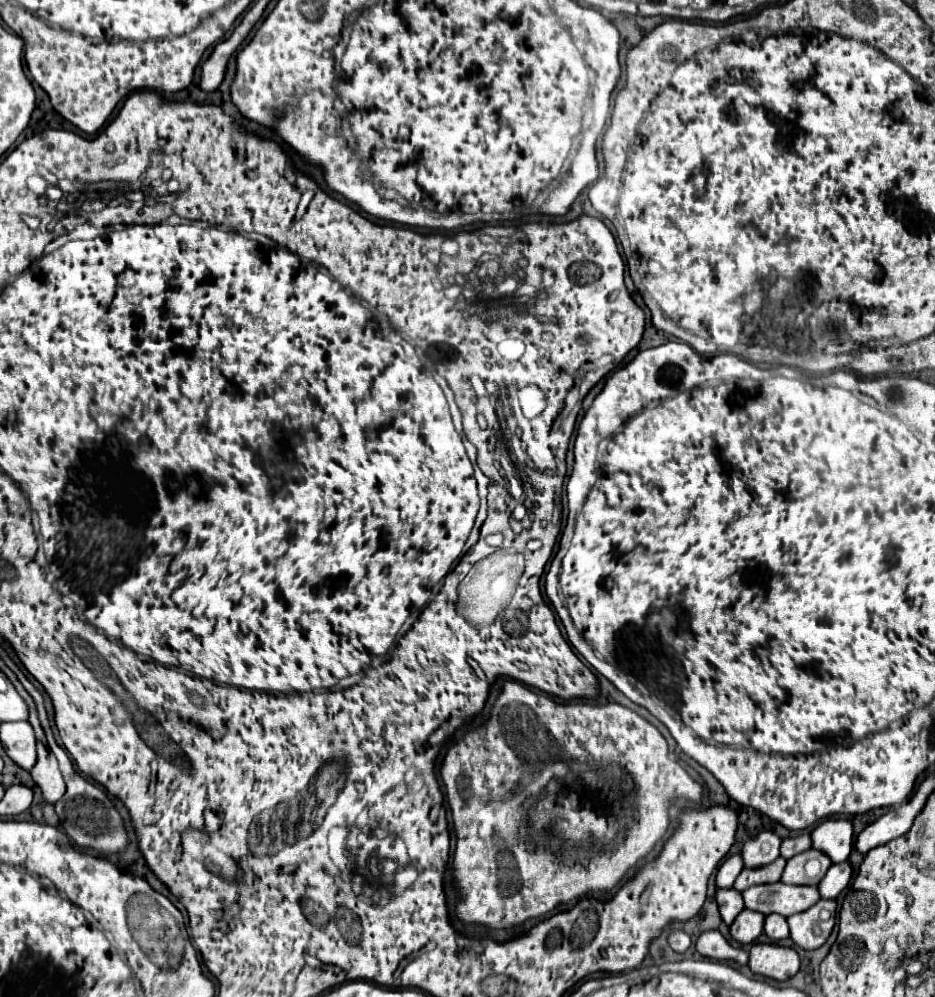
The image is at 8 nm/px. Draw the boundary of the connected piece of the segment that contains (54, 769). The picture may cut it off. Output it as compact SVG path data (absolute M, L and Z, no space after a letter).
M41 725L33 731L35 731L35 739L37 739L37 761L29 773L31 773L31 779L35 781L35 785L41 789L43 799L49 803L55 803L65 793L63 775L59 773L55 755L45 745L45 735L43 735Z

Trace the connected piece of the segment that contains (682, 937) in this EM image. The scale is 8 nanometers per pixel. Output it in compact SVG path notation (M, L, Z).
M673 931L673 933L669 935L669 945L671 945L673 951L683 953L683 951L687 951L687 947L691 945L691 939L689 939L689 935L683 933L683 931Z

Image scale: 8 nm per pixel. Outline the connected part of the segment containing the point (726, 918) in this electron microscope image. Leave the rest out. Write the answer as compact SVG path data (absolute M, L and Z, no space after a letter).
M719 889L715 895L715 901L719 905L719 913L723 923L731 925L735 917L743 911L743 897L735 889Z

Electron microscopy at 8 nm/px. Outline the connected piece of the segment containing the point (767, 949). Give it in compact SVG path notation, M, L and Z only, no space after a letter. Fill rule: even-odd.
M755 943L749 949L749 969L755 975L787 981L799 971L799 955L787 947Z

